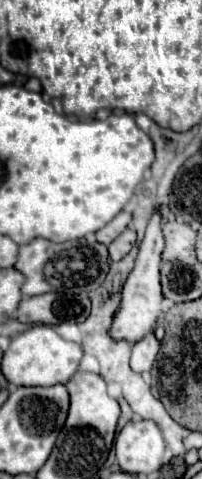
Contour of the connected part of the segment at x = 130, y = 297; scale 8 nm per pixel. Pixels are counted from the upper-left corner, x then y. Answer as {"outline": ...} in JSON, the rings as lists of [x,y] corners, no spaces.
{"outline":[[[153,214],[145,238],[139,246],[139,254],[135,258],[135,266],[123,286],[121,302],[115,312],[115,320],[111,324],[111,338],[113,340],[127,340],[135,344],[135,340],[143,340],[147,332],[155,332],[157,320],[163,314],[163,292],[159,282],[159,260],[163,252],[163,234],[161,234],[161,218],[159,214]]]}

